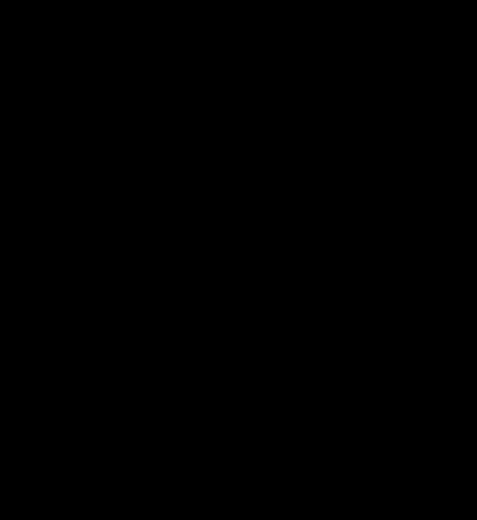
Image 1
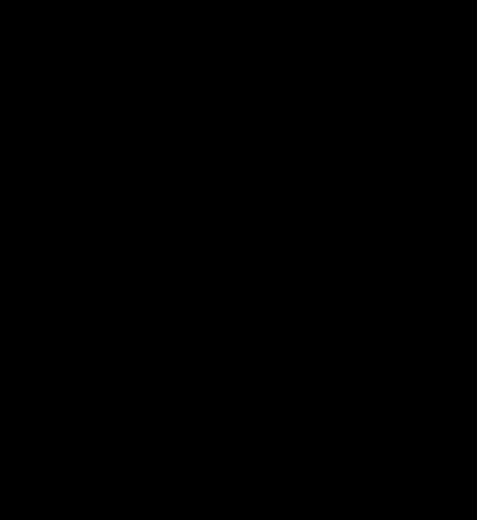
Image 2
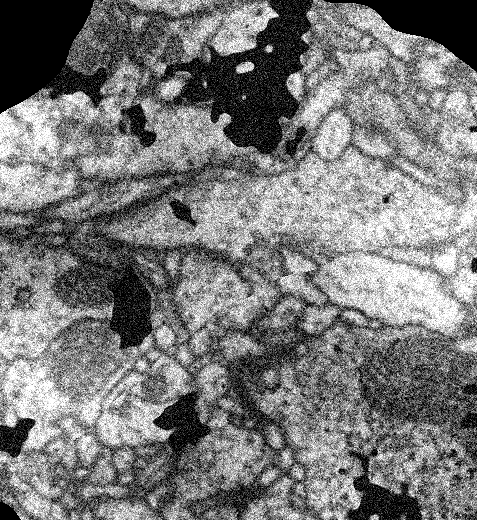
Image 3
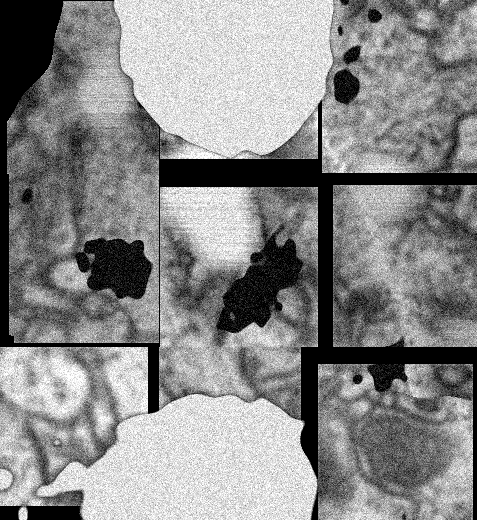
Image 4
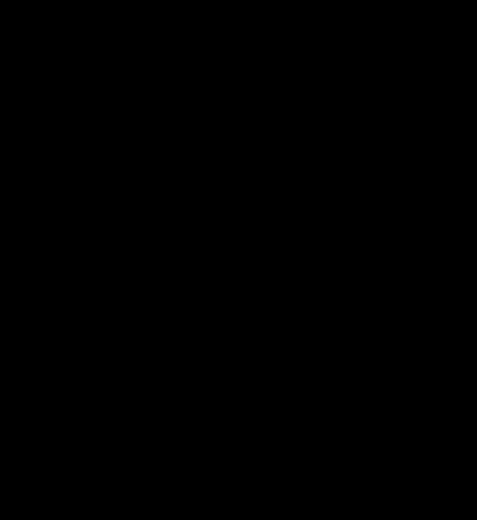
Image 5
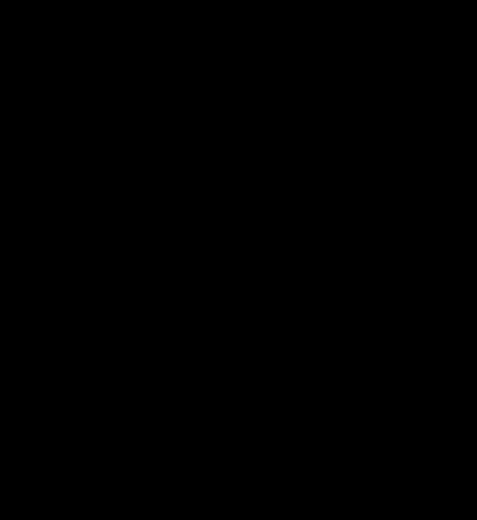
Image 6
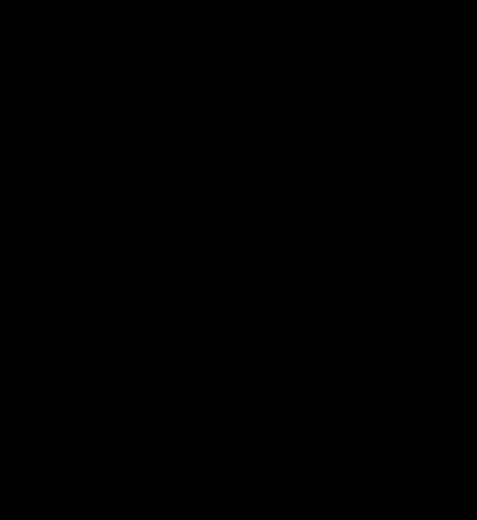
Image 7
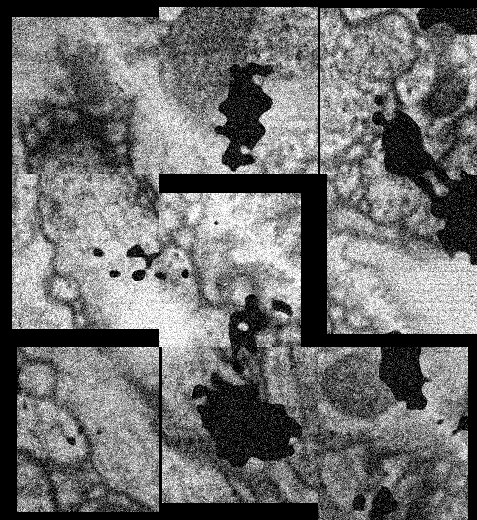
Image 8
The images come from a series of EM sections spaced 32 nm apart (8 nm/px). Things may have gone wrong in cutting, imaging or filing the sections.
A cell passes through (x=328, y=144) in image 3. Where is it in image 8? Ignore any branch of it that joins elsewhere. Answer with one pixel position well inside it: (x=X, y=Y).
(x=68, y=291)

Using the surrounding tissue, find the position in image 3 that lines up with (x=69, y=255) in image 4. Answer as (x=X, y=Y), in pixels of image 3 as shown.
(x=352, y=139)

